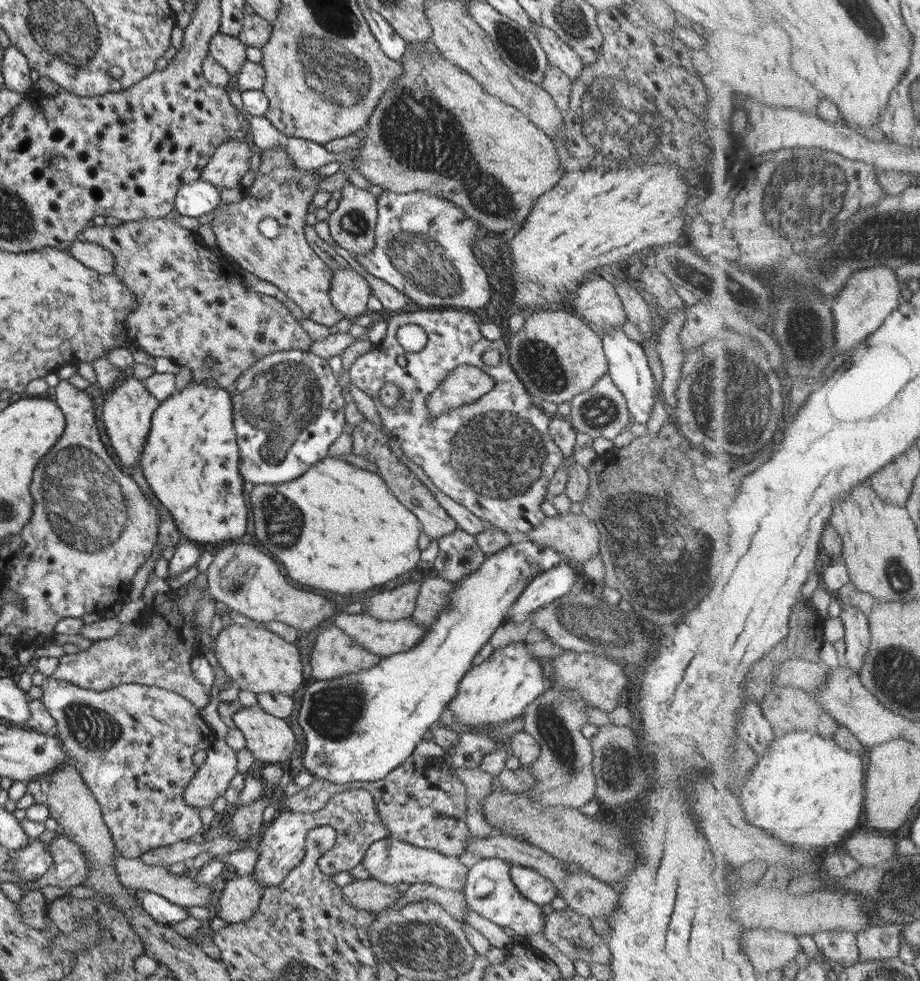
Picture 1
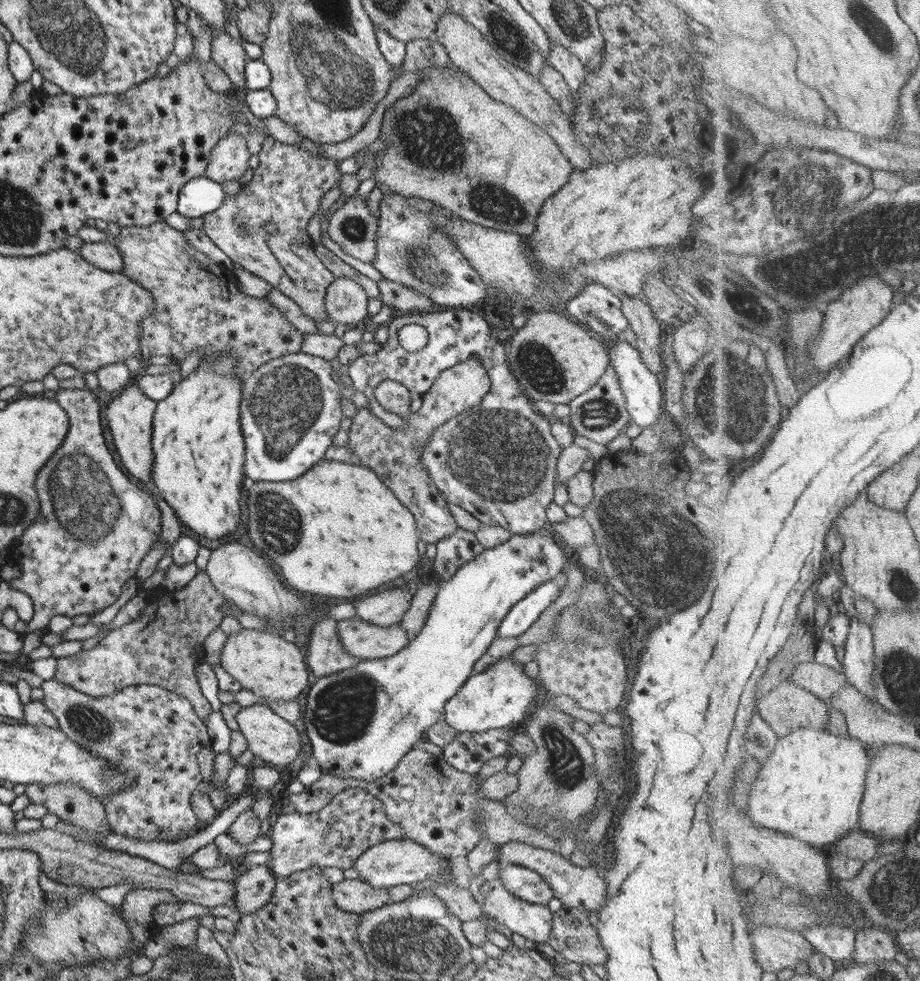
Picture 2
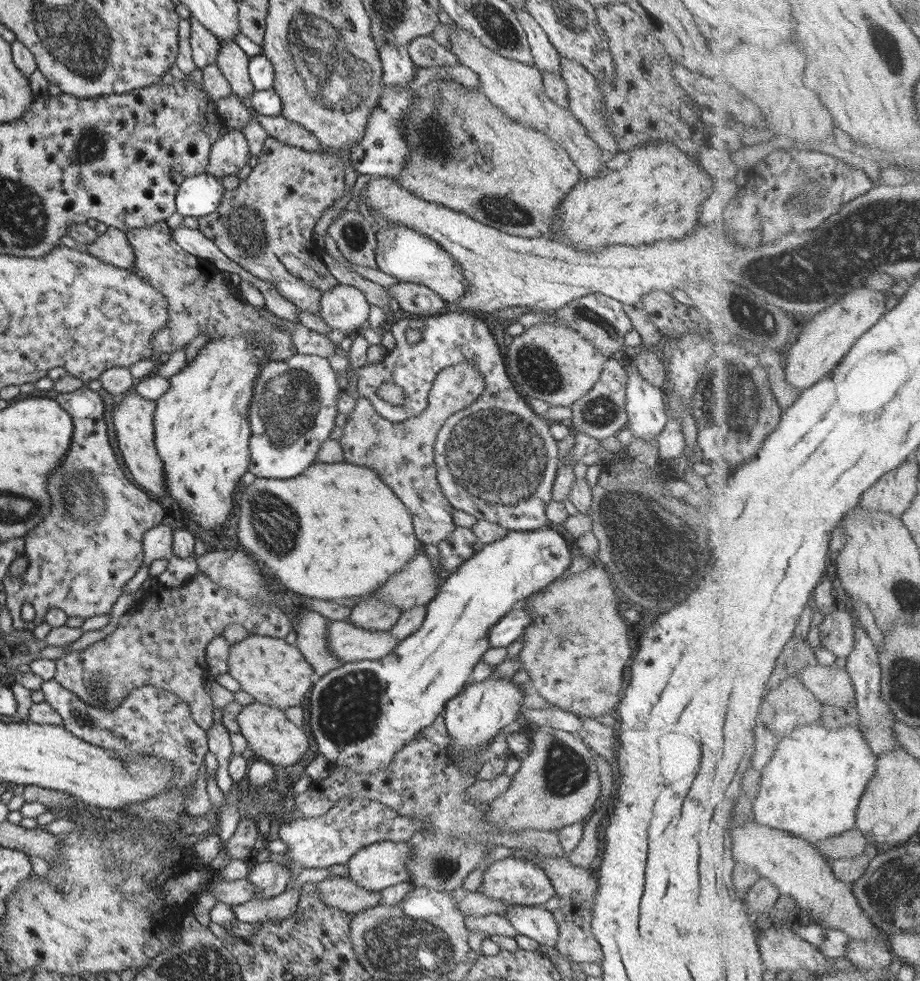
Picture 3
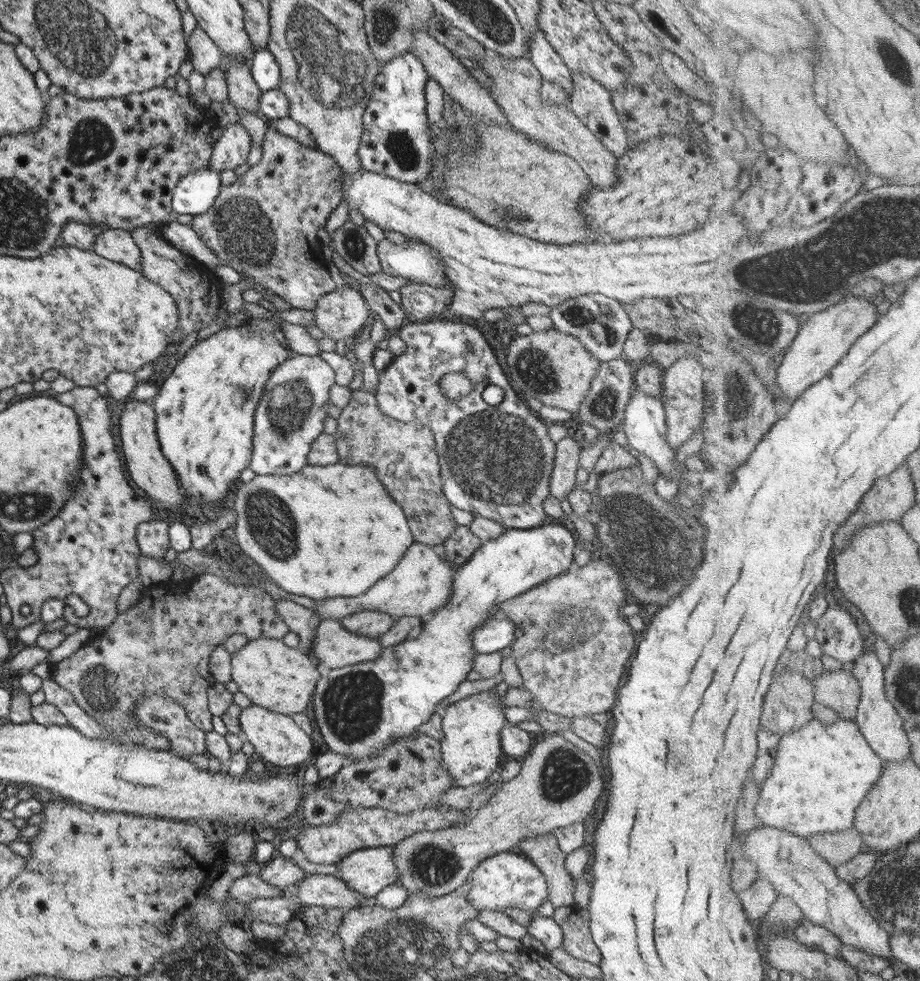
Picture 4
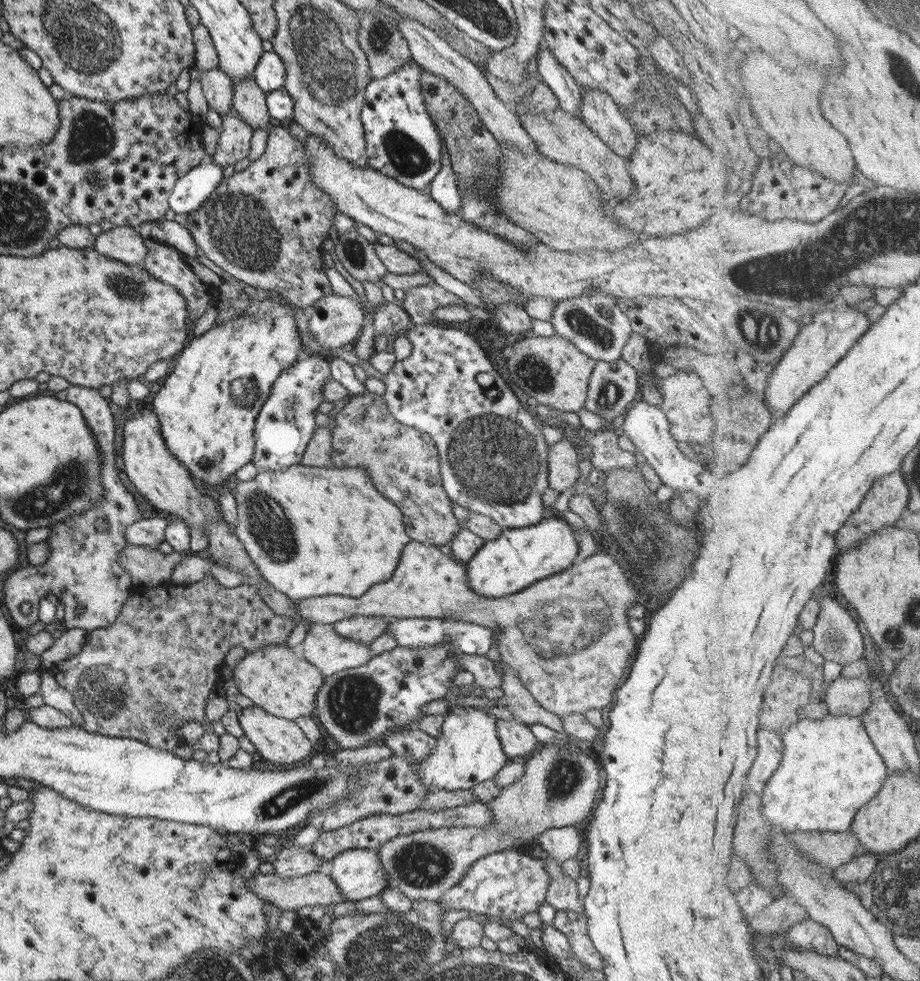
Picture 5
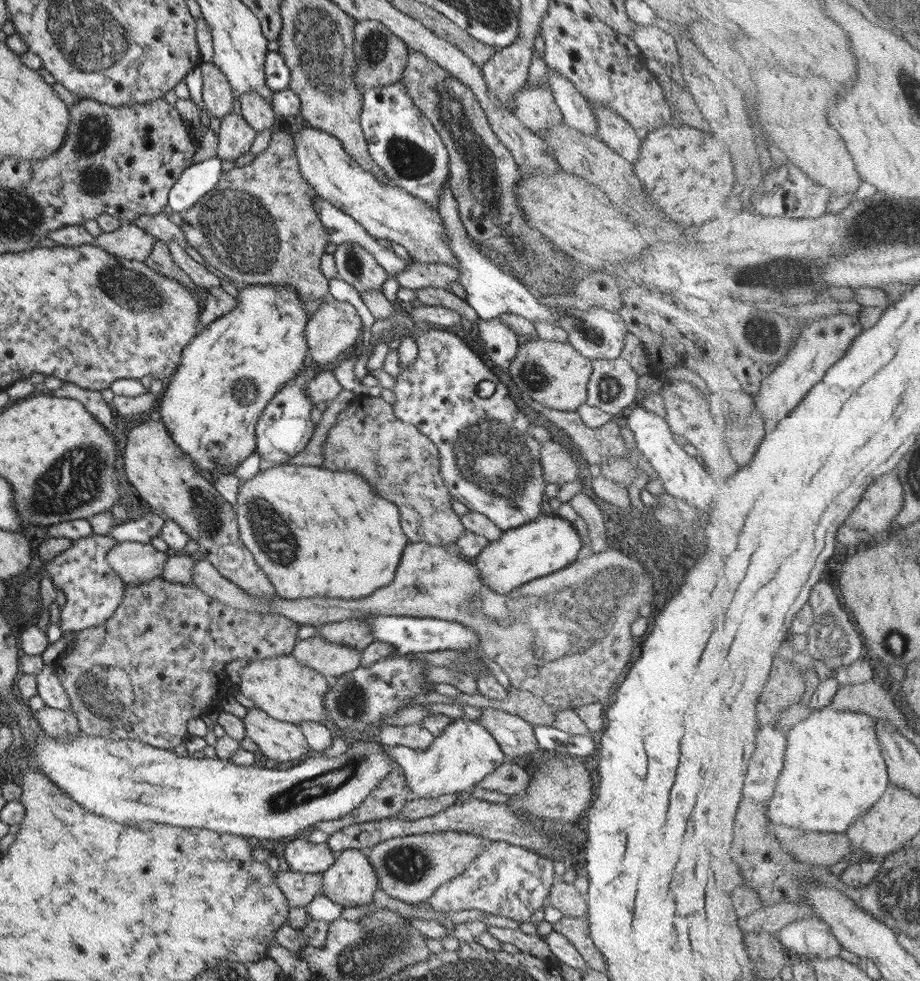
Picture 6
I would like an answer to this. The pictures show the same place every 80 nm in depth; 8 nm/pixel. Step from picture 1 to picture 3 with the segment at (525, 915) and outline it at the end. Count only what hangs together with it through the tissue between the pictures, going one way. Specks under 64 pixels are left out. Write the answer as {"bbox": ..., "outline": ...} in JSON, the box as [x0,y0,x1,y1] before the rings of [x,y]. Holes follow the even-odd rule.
{"bbox":[503,904,557,947],"outline":[[[506,904],[506,914],[503,914],[517,935],[529,937],[539,945],[554,947],[557,942],[557,924],[552,918],[552,912],[544,906],[519,906]]]}

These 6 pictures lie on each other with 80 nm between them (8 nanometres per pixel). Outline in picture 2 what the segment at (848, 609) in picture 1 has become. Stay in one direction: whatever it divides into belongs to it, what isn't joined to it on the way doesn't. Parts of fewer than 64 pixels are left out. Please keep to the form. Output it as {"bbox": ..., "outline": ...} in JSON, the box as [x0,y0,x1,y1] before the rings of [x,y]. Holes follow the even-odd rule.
{"bbox":[842,617,876,700],"outline":[[[852,617],[842,660],[843,671],[849,683],[854,684],[861,692],[876,700],[872,683],[875,661],[872,625]]]}

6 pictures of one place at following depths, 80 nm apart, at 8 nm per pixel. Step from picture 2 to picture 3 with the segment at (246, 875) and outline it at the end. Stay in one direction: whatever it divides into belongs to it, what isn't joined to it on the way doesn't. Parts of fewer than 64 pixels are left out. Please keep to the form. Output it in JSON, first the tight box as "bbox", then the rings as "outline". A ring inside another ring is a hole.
{"bbox":[247,861,295,899],"outline":[[[273,861],[253,863],[247,872],[248,882],[254,886],[253,899],[271,898],[286,890],[287,884],[293,880],[295,875],[284,864]]]}

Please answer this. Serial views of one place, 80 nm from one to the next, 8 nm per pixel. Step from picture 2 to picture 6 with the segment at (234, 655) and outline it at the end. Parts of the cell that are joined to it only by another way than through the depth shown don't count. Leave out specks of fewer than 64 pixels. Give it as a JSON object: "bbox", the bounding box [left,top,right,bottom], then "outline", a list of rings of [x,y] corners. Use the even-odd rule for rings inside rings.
{"bbox":[238,654,329,724],"outline":[[[291,654],[255,659],[240,668],[238,692],[253,701],[257,708],[275,720],[299,724],[301,721],[325,722],[323,697],[329,684],[315,669],[298,663]]]}

